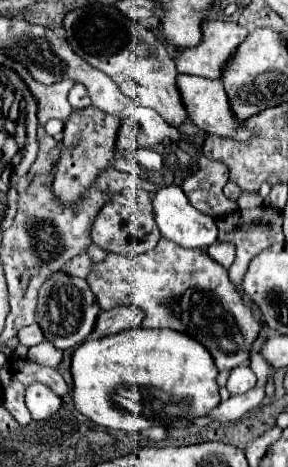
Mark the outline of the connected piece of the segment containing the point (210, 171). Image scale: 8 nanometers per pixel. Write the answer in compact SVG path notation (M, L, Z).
M199 155L197 165L199 171L195 171L195 175L185 177L181 185L189 203L211 217L233 211L235 203L223 195L223 187L229 179L227 167L221 161L211 161L203 155Z

